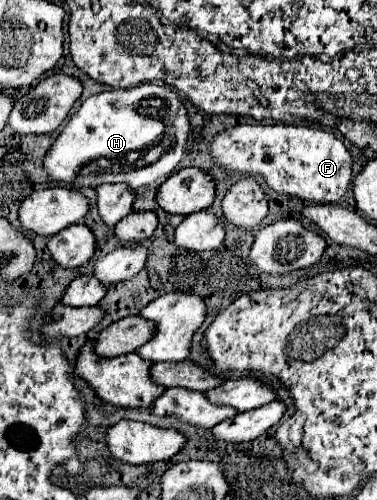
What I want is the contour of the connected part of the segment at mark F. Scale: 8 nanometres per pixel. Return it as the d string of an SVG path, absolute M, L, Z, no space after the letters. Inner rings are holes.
M234 126L232 130L220 132L212 140L210 156L214 164L226 170L264 178L272 190L298 196L302 200L326 204L336 202L346 194L352 182L352 156L348 154L342 140L338 140L332 132L304 126Z

